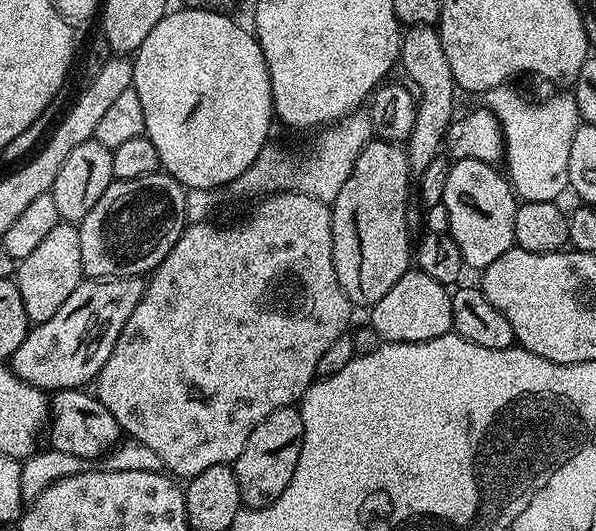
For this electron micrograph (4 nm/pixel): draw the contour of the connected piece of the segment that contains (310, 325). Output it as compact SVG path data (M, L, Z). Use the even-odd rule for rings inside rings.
M281 192L260 200L263 201L256 206L255 213L236 228L218 228L211 224L213 222L188 224L184 228L173 250L169 250L167 257L150 273L141 302L137 302L137 310L129 314L129 322L125 322L125 330L121 330L117 346L113 346L113 354L109 354L109 362L105 362L93 384L100 402L109 414L113 414L113 418L117 418L120 429L130 439L140 440L155 450L164 469L175 478L196 476L201 474L201 470L209 470L209 466L234 465L241 450L245 450L245 442L249 442L249 434L253 434L269 414L298 405L307 387L317 379L322 354L349 328L347 323L351 320L353 305L345 290L341 290L341 282L337 282L337 270L333 266L330 207L324 201L300 192Z

